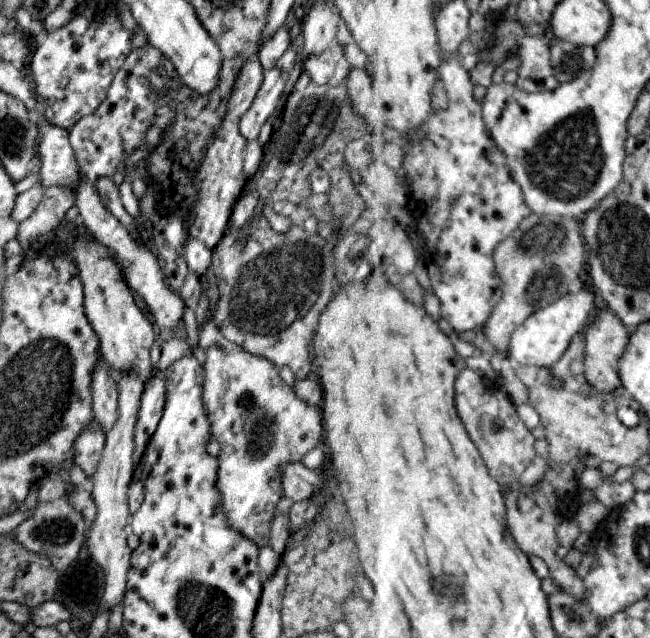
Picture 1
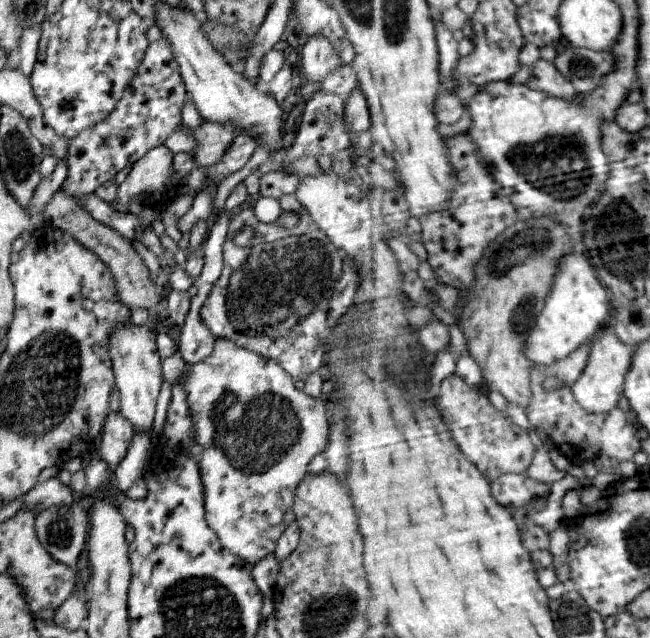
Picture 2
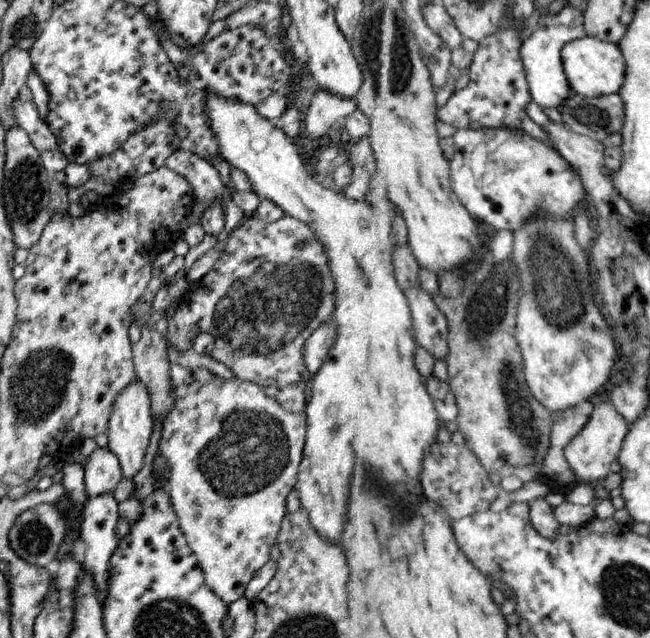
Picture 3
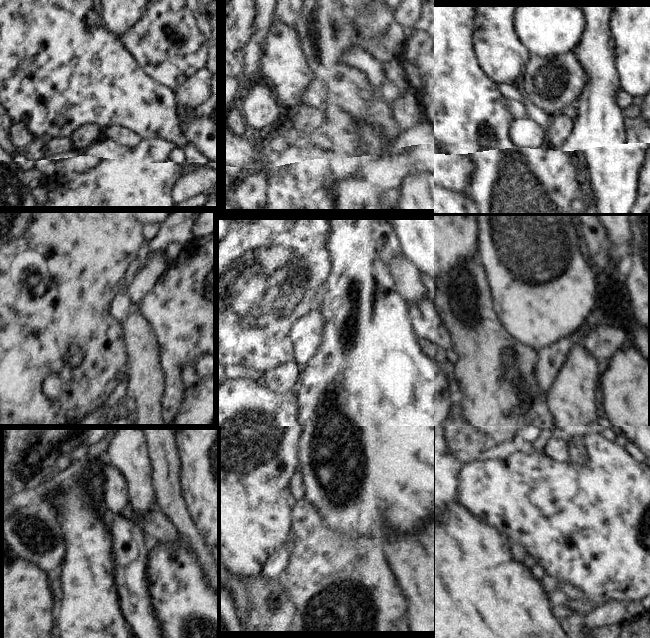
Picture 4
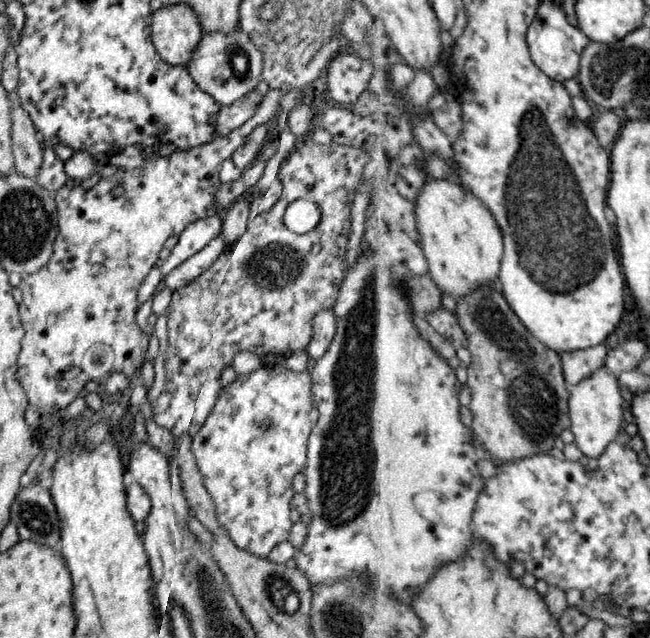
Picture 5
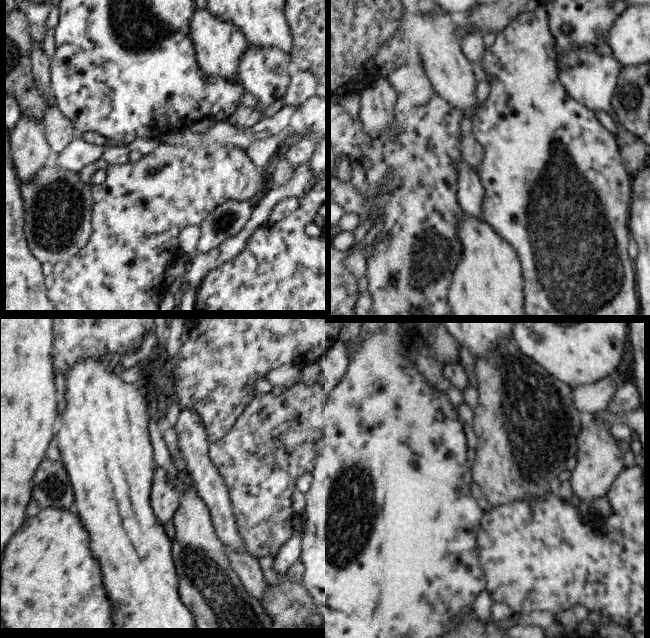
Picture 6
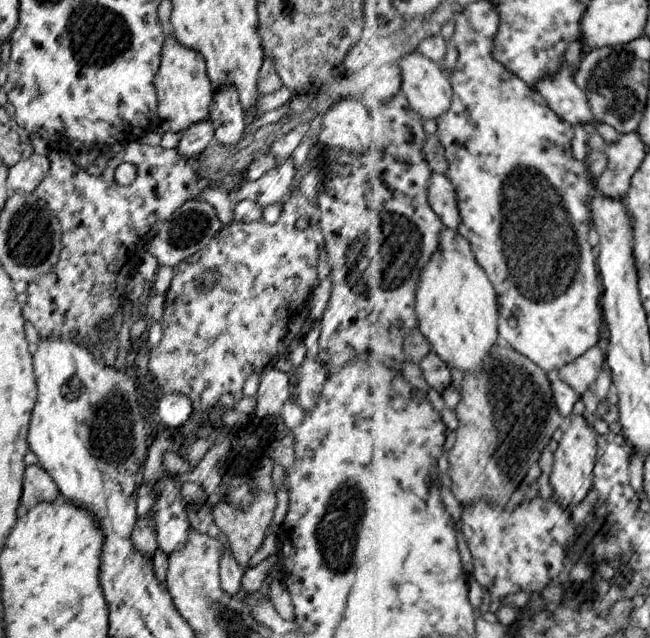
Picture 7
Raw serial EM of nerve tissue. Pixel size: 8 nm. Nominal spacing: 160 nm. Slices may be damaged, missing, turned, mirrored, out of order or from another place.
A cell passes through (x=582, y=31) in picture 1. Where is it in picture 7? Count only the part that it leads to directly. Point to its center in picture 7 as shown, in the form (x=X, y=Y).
(x=617, y=17)

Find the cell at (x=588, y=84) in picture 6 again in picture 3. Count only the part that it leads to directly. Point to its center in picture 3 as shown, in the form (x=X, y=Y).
(x=550, y=86)

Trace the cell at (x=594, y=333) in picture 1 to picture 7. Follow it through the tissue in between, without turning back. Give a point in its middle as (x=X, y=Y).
(x=572, y=475)

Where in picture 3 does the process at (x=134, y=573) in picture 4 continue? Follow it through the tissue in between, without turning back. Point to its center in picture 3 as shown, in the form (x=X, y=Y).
(x=100, y=514)

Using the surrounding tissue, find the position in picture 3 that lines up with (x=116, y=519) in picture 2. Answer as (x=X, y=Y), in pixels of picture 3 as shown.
(x=91, y=532)

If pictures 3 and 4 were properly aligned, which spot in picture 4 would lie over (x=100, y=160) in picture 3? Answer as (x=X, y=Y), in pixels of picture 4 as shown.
(x=50, y=139)

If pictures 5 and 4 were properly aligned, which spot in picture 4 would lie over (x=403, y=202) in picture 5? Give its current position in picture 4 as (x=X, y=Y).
(x=395, y=204)

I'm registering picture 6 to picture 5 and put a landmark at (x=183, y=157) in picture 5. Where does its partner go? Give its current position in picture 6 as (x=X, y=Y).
(x=216, y=143)

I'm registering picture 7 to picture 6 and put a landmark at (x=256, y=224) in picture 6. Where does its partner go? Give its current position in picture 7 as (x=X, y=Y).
(x=224, y=228)

